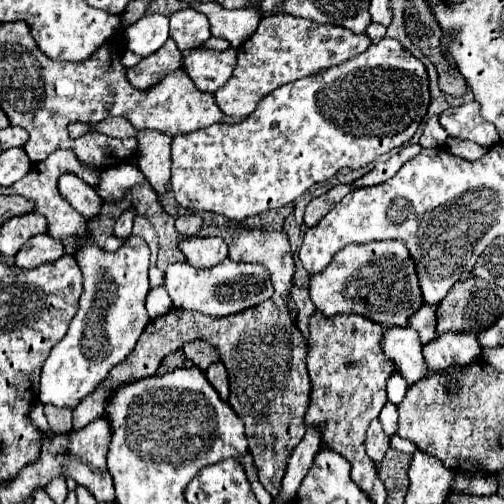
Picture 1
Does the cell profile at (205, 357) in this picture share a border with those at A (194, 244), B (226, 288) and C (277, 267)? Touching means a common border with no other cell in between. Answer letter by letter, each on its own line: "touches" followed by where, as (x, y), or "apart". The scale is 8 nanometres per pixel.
A: apart
B: apart
C: touches (205, 341)

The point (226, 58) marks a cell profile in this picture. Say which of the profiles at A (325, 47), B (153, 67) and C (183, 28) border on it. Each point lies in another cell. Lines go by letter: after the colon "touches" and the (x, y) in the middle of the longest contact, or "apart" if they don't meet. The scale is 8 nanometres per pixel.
A: touches (231, 72)
B: touches (181, 58)
C: touches (191, 48)

